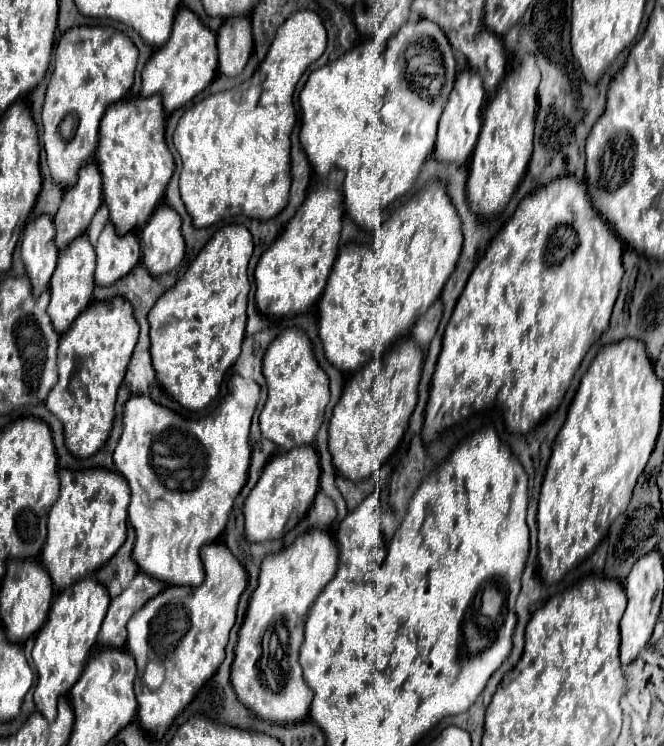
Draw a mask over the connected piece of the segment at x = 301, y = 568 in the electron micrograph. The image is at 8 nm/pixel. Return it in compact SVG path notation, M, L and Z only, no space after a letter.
M322 528L306 530L288 548L262 562L260 584L250 598L232 662L232 686L238 700L262 720L294 724L308 718L312 694L298 666L302 626L314 598L334 578L336 568L338 546Z

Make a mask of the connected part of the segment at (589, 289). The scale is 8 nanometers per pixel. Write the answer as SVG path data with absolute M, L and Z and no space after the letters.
M562 176L552 180L550 184L538 188L536 192L528 194L520 206L516 208L514 216L504 224L504 228L490 240L490 246L486 250L486 254L480 258L480 262L476 264L474 272L470 274L466 288L462 292L462 296L458 298L452 318L444 330L442 336L442 352L438 356L438 364L436 364L436 372L432 376L432 390L430 390L430 400L426 406L426 420L424 420L424 432L422 436L428 440L426 444L430 444L444 428L458 424L462 418L470 416L474 410L482 410L488 406L490 400L500 402L502 410L504 410L504 420L510 432L518 432L518 434L526 434L530 428L534 428L542 418L546 418L548 414L552 414L558 404L562 402L570 380L574 376L574 372L578 370L584 354L590 350L590 346L604 334L604 330L608 328L608 320L612 314L612 308L616 304L618 292L620 292L620 282L624 278L624 268L622 268L622 244L618 240L618 236L614 234L612 226L594 210L586 184L578 182L574 176Z

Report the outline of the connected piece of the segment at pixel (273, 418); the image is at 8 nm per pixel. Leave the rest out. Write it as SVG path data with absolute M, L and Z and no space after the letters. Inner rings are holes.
M288 328L278 334L264 354L262 372L268 384L268 402L260 412L262 436L282 450L292 450L294 446L314 442L330 400L330 380L320 368L306 332L300 328Z

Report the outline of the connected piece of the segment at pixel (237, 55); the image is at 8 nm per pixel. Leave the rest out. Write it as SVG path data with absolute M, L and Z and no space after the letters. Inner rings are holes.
M248 16L226 18L218 30L218 70L224 76L238 76L252 54L254 38Z

